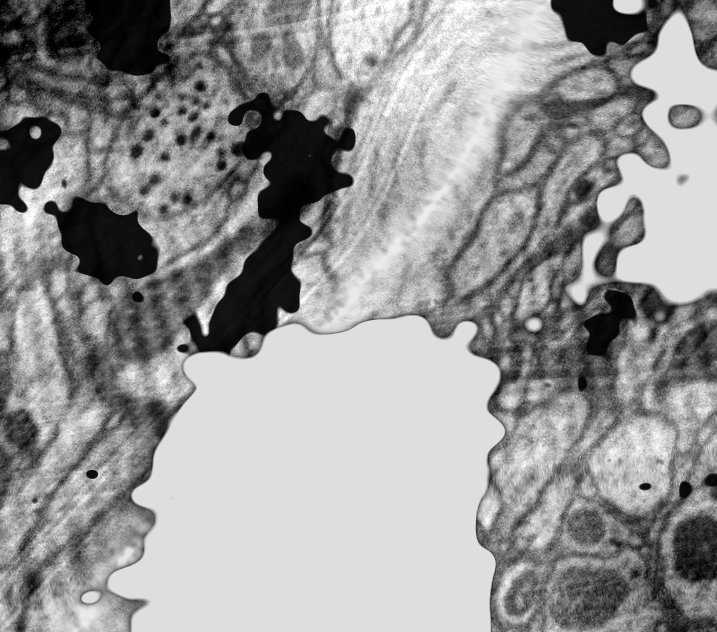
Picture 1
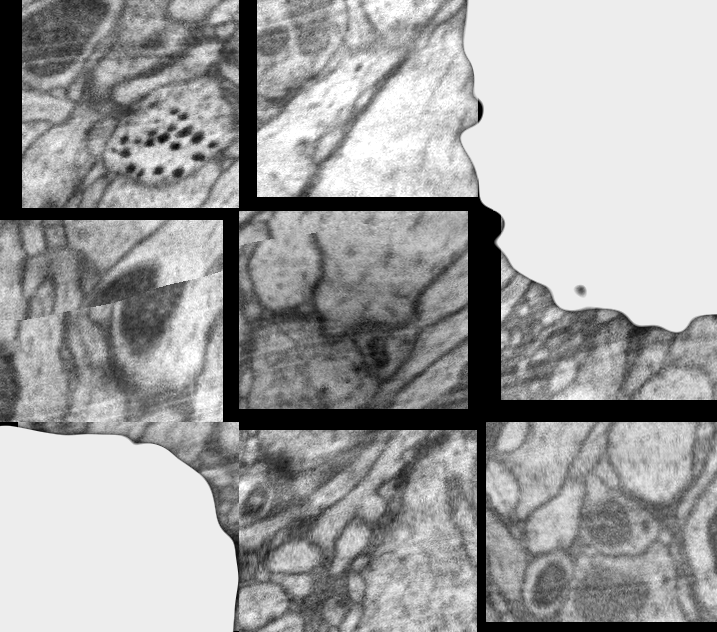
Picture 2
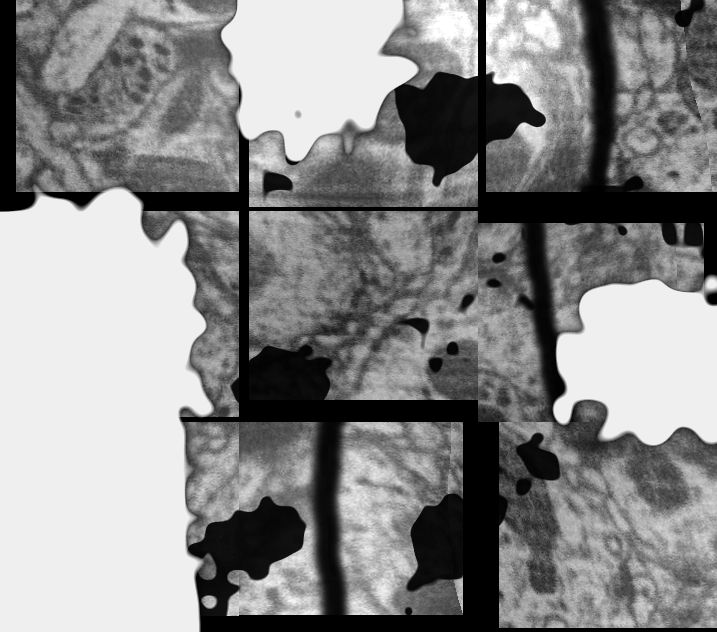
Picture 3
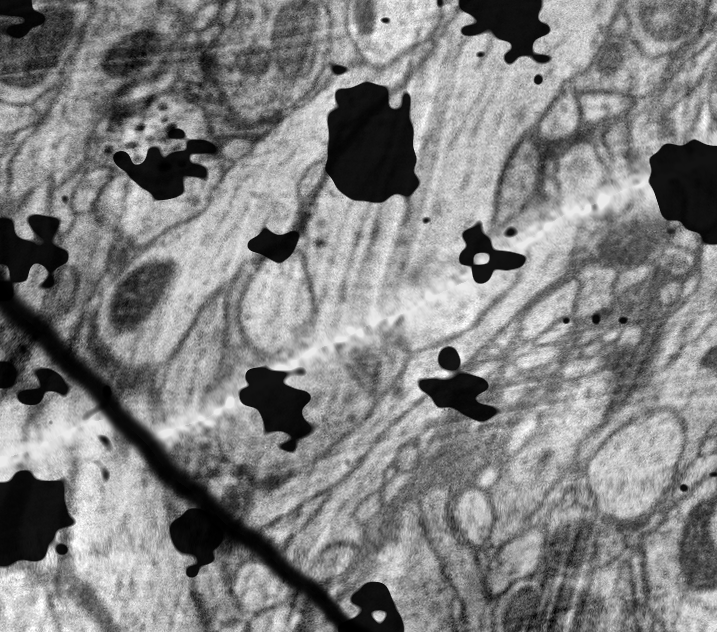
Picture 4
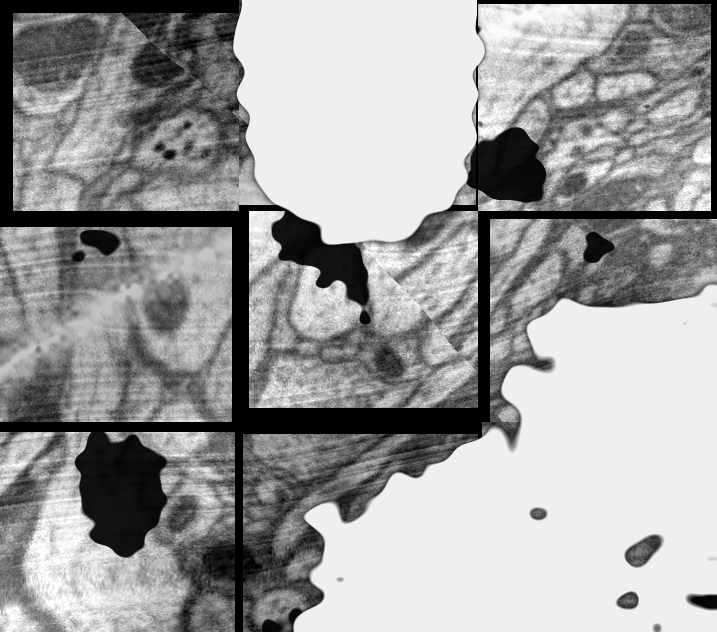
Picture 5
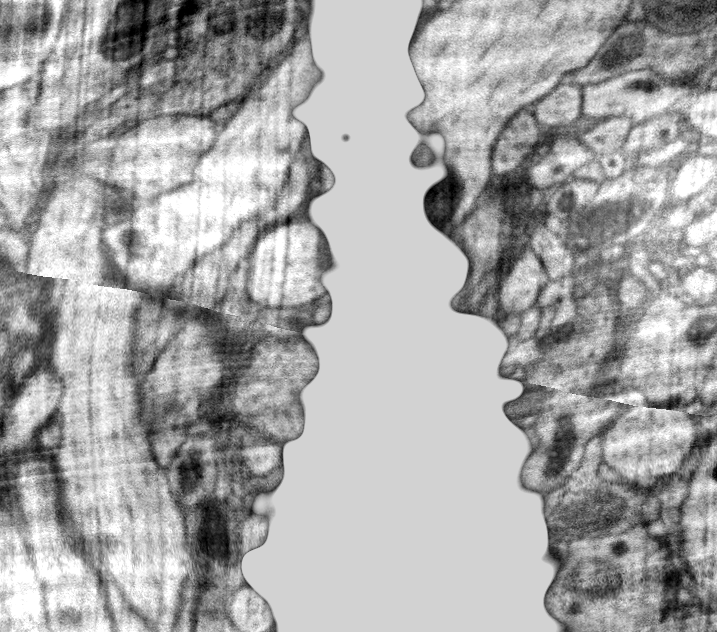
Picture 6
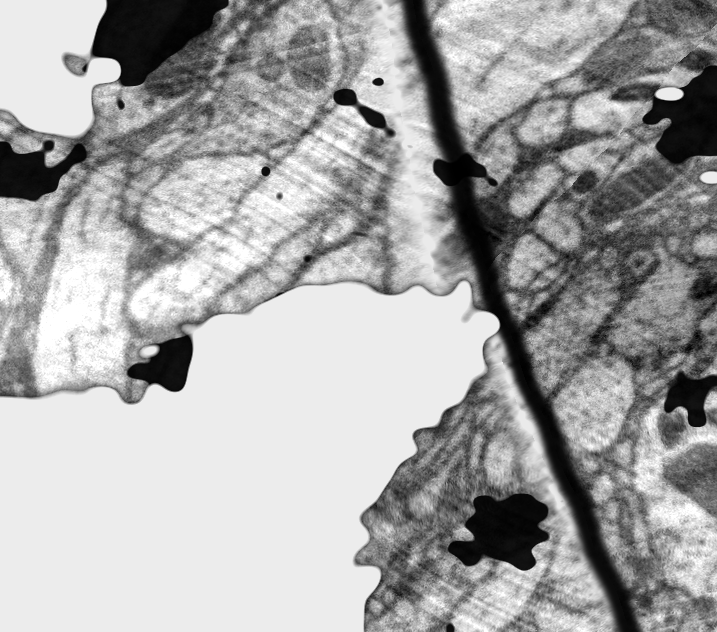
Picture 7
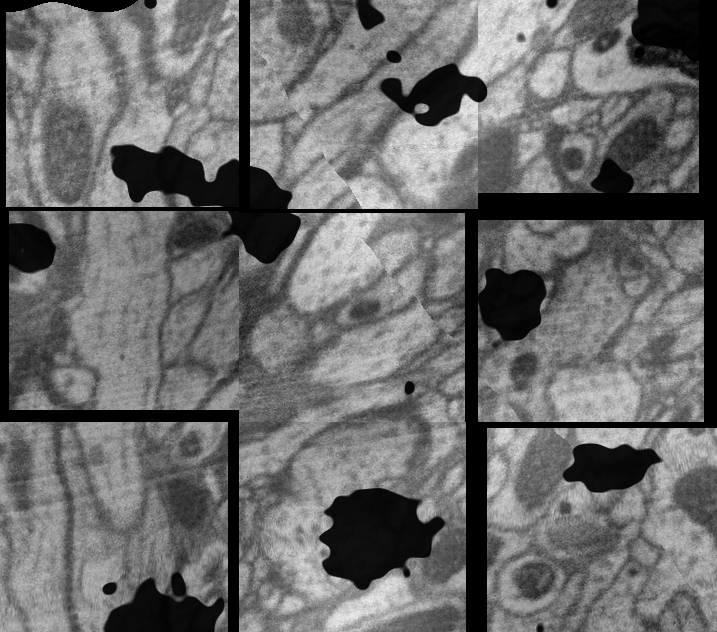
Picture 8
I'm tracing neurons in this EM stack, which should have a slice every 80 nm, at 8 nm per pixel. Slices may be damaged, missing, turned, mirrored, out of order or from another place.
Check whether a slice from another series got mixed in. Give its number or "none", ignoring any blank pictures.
3

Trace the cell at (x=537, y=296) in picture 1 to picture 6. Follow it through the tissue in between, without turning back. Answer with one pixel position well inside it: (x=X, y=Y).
(x=529, y=275)

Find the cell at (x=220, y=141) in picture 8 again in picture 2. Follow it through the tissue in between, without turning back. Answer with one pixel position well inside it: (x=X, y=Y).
(x=105, y=231)

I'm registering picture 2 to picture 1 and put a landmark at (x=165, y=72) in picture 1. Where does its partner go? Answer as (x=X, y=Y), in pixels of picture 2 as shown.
(x=160, y=80)

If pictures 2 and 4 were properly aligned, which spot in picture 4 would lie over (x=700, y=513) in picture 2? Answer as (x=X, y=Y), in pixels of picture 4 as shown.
(x=668, y=532)

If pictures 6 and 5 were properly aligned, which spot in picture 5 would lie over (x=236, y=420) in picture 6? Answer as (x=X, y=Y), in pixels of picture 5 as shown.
(x=252, y=464)

